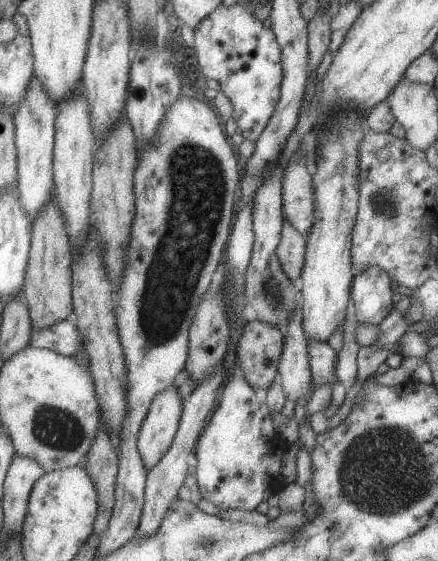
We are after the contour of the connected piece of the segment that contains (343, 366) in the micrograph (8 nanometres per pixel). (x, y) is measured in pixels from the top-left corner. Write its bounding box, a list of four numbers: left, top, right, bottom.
[334,306,360,392]

